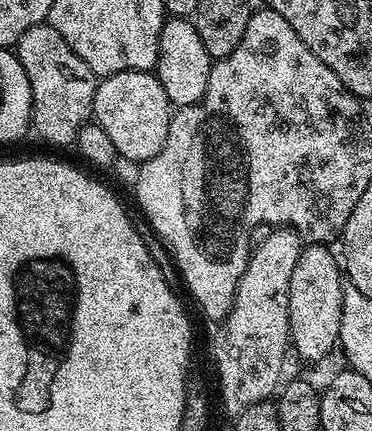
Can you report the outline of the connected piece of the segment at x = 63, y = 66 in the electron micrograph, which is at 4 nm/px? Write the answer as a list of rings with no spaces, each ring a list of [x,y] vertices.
[[[49,23],[28,27],[28,31],[20,35],[16,56],[24,67],[24,75],[28,75],[33,132],[38,132],[50,145],[73,146],[79,131],[91,120],[99,78],[95,77],[92,67],[64,43],[64,35]]]

